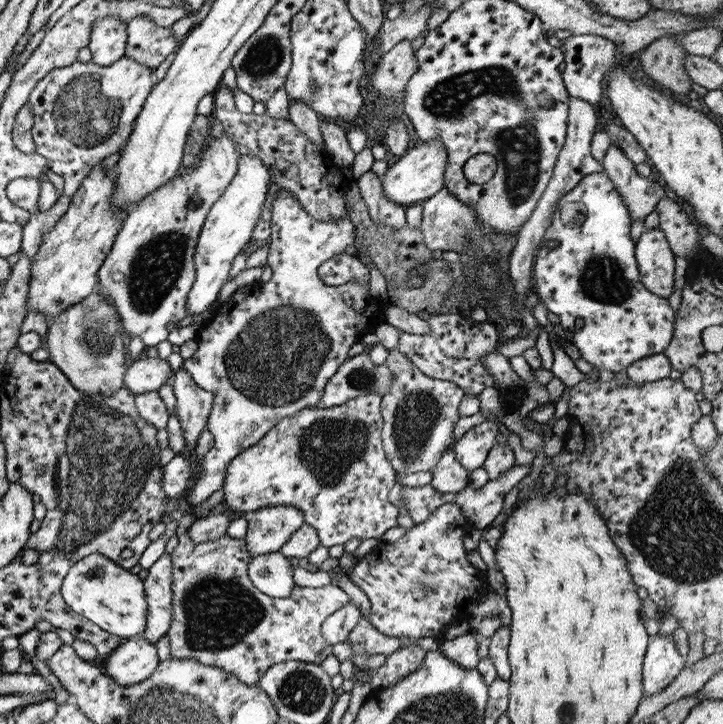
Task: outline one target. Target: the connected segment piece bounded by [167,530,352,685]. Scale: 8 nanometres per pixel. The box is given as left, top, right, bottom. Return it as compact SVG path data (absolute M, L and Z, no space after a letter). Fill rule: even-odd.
M188 530L179 535L179 543L171 553L171 557L173 562L173 613L171 618L172 626L170 626L170 630L167 633L167 636L170 640L171 658L194 659L198 662L204 663L206 666L216 666L221 668L229 675L237 676L240 679L240 682L258 685L259 680L264 676L264 673L272 665L277 665L279 662L301 660L302 662L315 662L316 664L321 664L325 658L328 658L328 656L332 654L332 645L328 644L328 642L324 640L324 637L322 637L322 624L324 624L324 620L326 620L326 618L328 618L328 616L330 616L333 612L340 610L340 608L352 602L351 598L338 585L331 583L330 585L323 586L322 588L308 588L295 585L295 587L292 589L291 595L288 598L272 598L271 596L264 594L261 590L258 590L248 576L248 563L251 559L251 556L249 555L246 546L246 539L232 538L226 534L213 541L195 543L192 538L190 538L190 533Z

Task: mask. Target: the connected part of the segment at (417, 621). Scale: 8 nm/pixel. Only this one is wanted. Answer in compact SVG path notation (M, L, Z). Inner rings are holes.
M446 503L433 510L423 523L415 524L412 529L396 542L380 543L367 555L366 561L359 560L348 571L350 580L361 588L371 602L370 624L382 636L408 637L438 637L444 628L450 624L468 620L471 608L479 598L490 592L486 572L468 561L468 551L464 549L465 536L462 526L468 519L456 503Z

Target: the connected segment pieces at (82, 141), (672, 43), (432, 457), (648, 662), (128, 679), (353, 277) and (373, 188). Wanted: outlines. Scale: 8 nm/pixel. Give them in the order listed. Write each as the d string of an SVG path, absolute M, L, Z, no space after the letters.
M122 55L110 66L76 60L70 66L51 70L35 84L27 102L34 117L31 131L36 153L47 161L46 167L64 178L64 189L48 211L32 214L27 224L22 226L21 252L29 259L36 256L44 234L50 232L64 216L74 193L92 167L119 152L127 142L132 134L133 122L154 83L154 72L148 65Z
M666 35L643 49L640 63L654 82L681 96L691 91L692 80L685 69L688 55L689 52L676 40L676 35Z
M388 350L383 365L392 372L392 389L382 398L384 427L380 436L386 458L401 480L408 474L432 470L444 451L452 447L454 425L461 418L458 406L465 394L454 382L422 373L398 350Z
M652 636L643 660L643 690L646 695L656 694L674 680L684 668L685 657L678 653L674 638Z
M146 637L122 641L110 654L104 674L128 686L146 680L159 665L156 645Z
M337 254L318 267L324 284L340 286L348 281L369 283L370 270L355 255Z
M366 171L356 179L361 195L365 198L372 220L375 223L384 223L394 230L407 226L404 205L397 205L384 192L381 177L374 172Z

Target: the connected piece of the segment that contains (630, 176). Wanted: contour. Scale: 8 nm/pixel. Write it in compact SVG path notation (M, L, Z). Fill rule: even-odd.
M614 143L608 148L601 163L628 207L633 222L645 219L655 210L660 199L667 196L664 184L655 177L638 175L637 164L630 161Z

